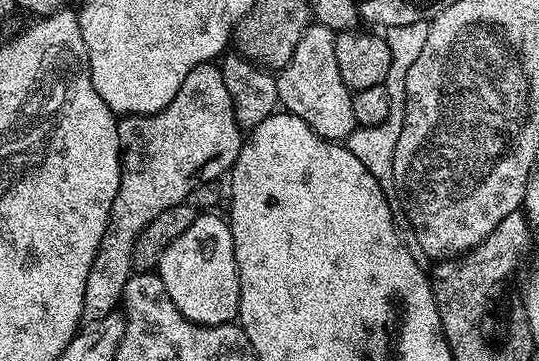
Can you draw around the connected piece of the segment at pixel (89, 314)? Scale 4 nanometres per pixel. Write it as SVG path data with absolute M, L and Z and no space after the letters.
M213 62L196 65L196 69L192 69L192 73L184 77L184 85L180 85L176 97L168 101L163 111L151 115L127 115L119 118L118 136L122 146L120 189L116 193L116 201L112 201L108 229L104 229L100 249L96 249L96 257L88 273L88 285L84 289L82 318L90 325L119 310L124 289L131 275L135 274L134 246L144 233L144 227L158 214L164 213L164 209L172 209L172 205L185 203L188 193L192 193L196 185L221 180L221 175L225 171L227 174L233 168L236 157L242 152L244 142L244 131L234 116L232 97L228 97L228 89L224 86L221 66Z

